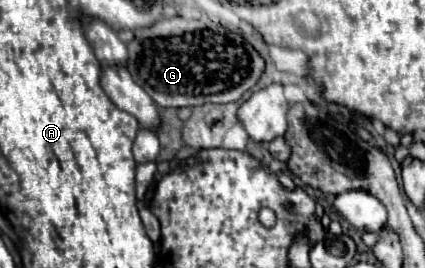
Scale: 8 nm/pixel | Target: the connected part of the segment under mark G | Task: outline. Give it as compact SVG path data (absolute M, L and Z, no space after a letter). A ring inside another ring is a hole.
M181 16L163 18L149 28L135 30L135 40L127 48L129 74L163 108L235 102L255 86L265 70L263 58L243 36L213 22L185 20Z

